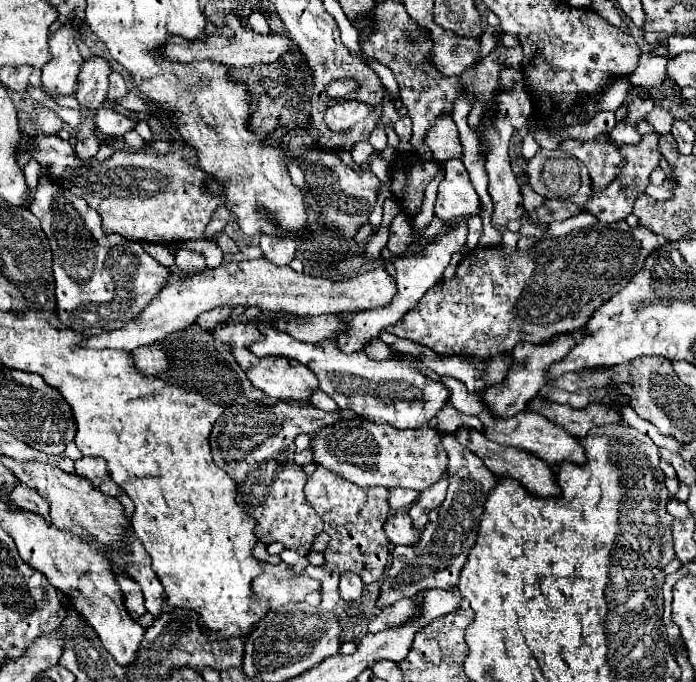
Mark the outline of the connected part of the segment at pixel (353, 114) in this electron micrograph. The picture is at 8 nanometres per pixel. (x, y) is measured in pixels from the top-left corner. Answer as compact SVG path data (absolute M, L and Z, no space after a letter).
M346 100L346 102L338 102L338 104L330 106L324 114L324 120L332 132L340 134L340 132L348 130L350 126L354 126L356 122L366 120L374 112L376 112L376 108L370 104L364 104L364 102L354 102L354 108L348 108L348 100Z

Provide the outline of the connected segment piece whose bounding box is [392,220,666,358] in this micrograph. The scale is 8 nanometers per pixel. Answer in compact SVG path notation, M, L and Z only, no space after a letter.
M620 220L620 222L614 222L614 224L602 224L602 222L598 222L598 224L590 226L590 228L582 228L582 230L578 230L578 232L568 234L568 236L562 236L562 238L540 240L538 244L534 244L534 246L528 248L528 250L514 250L510 256L504 256L502 250L500 250L500 246L494 246L494 248L474 248L474 250L470 250L470 252L464 256L464 260L458 264L458 270L456 270L454 278L448 280L448 282L442 280L442 282L438 282L434 288L430 288L430 292L426 292L426 296L418 302L418 306L412 308L410 312L406 312L406 316L404 316L402 322L398 322L398 324L392 326L392 332L394 332L398 338L408 338L408 340L414 340L414 342L418 342L418 344L424 344L424 346L432 348L432 350L438 352L438 354L440 354L440 352L442 352L442 354L474 354L474 356L484 356L484 358L490 358L490 356L494 356L494 354L498 356L500 352L502 352L502 354L504 354L504 352L512 352L514 344L518 344L518 342L544 344L544 342L550 340L550 336L554 336L554 334L570 332L570 330L574 330L574 328L584 326L586 320L594 314L594 310L596 310L598 306L602 306L606 300L610 300L620 288L624 288L624 286L632 280L634 272L640 268L642 260L644 260L652 250L660 248L662 244L666 244L666 238L664 238L664 236L658 236L658 234L654 234L654 232L650 232L648 228L642 228L642 226L630 228L624 220Z

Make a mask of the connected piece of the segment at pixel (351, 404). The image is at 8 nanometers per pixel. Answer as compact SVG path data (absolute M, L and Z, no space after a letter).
M260 328L260 332L266 334L264 342L250 348L256 356L286 356L302 362L316 374L320 390L324 390L340 408L350 408L370 422L390 424L394 428L418 428L430 422L448 400L446 386L414 370L410 360L374 362L364 352L354 352L350 356L338 352L336 342L332 340L322 344L304 344L274 328Z

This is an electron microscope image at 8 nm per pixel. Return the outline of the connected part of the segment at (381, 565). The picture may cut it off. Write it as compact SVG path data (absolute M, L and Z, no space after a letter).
M316 464L316 472L308 478L304 492L306 492L306 500L314 506L318 516L324 520L324 532L330 536L330 544L324 552L326 566L324 568L308 566L306 574L320 582L320 586L324 588L322 602L326 600L330 606L330 598L336 598L338 576L342 572L346 570L358 572L364 584L372 584L384 574L390 556L390 542L382 532L382 524L390 514L390 506L386 502L388 488L384 486L360 488L336 476L328 468Z

